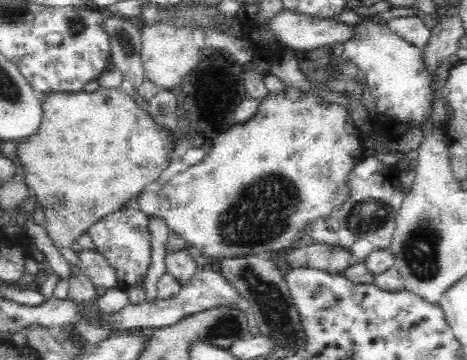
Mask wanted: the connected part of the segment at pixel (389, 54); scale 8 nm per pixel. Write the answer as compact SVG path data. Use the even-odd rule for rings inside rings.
M364 21L357 24L357 38L347 44L333 44L331 51L347 57L357 66L361 75L360 81L365 80L363 108L369 115L373 130L383 141L397 142L407 132L416 128L423 129L432 121L431 113L437 96L431 87L430 74L422 58L422 51L407 43L397 34L393 34L385 21Z

